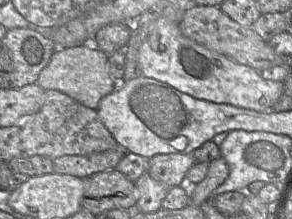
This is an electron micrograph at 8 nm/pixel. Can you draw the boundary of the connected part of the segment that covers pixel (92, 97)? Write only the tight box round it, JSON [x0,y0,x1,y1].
[36,44,119,110]

